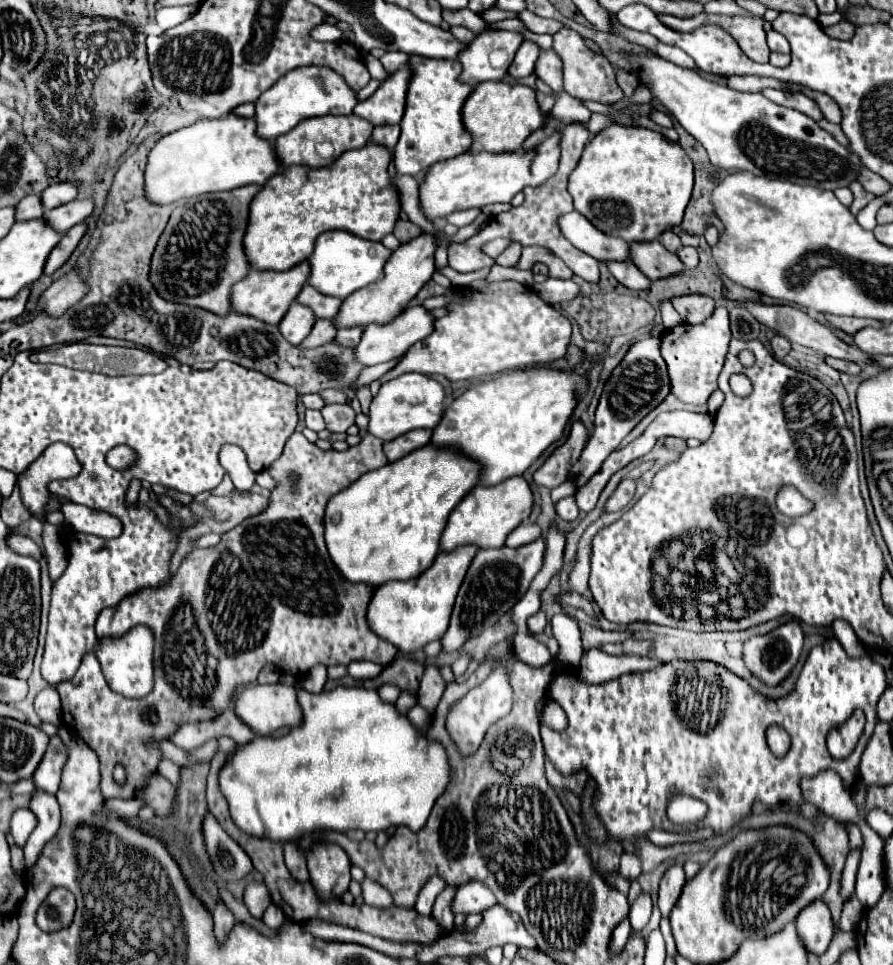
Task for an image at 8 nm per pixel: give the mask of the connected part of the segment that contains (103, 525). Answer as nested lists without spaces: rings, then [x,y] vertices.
[[[72,502],[63,503],[61,511],[66,530],[73,529],[77,533],[93,534],[104,539],[114,539],[114,537],[120,537],[122,533],[120,519],[108,513],[94,511]]]

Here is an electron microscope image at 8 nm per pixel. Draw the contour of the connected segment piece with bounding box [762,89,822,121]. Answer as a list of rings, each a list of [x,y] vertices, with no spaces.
[[[762,89],[762,95],[768,97],[770,101],[782,105],[782,107],[790,107],[790,109],[796,109],[808,117],[812,117],[814,121],[820,121],[822,119],[822,113],[818,109],[818,105],[808,99],[806,95],[802,93],[792,93],[792,91],[778,91],[778,89]]]

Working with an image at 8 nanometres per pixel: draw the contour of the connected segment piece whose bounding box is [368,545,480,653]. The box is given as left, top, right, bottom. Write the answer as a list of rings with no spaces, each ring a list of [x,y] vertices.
[[[464,545],[450,553],[442,551],[414,581],[390,581],[380,585],[368,607],[368,623],[372,631],[396,645],[402,653],[416,653],[430,641],[440,639],[448,629],[454,599],[478,549],[480,547],[476,545]]]

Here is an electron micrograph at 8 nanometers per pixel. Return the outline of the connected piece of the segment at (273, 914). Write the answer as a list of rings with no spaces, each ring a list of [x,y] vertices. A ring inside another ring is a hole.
[[[270,905],[270,907],[266,909],[264,917],[262,917],[262,921],[264,921],[268,927],[272,927],[272,929],[280,927],[280,923],[284,923],[284,919],[286,919],[286,915],[284,915],[282,909],[278,909],[276,905]]]

